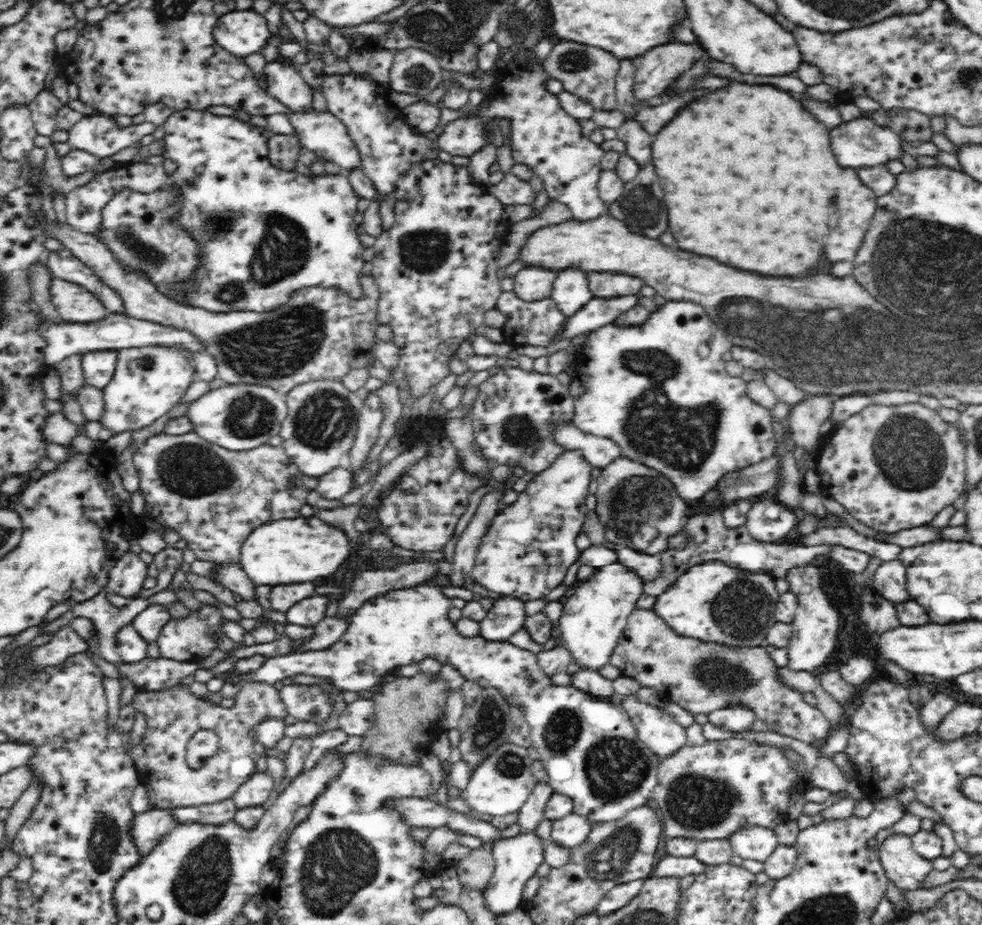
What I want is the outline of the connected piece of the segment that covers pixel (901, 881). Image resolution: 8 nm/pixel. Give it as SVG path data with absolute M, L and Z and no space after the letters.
M890 836L876 847L886 878L898 890L914 892L926 886L928 874L934 870L933 858L916 852L908 836Z

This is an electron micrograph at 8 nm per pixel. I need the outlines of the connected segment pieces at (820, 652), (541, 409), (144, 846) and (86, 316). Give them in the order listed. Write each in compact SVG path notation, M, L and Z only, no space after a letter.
M805 565L792 569L786 580L798 596L799 608L796 610L793 620L795 626L788 643L788 660L786 660L785 667L792 672L814 672L834 653L836 636L841 625L838 612L830 606L826 595L822 593L816 568Z
M506 365L496 374L490 371L487 380L478 387L472 420L474 436L484 458L497 464L522 463L528 472L536 474L564 450L549 436L547 426L554 419L572 418L573 398L554 375Z
M154 806L137 813L134 820L135 840L138 851L146 856L170 835L174 828L180 826L174 807Z
M51 275L48 290L52 304L66 322L85 323L100 320L107 313L107 308L94 293L72 281Z

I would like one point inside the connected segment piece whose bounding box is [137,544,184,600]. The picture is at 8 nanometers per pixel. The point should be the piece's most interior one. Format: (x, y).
(167, 559)

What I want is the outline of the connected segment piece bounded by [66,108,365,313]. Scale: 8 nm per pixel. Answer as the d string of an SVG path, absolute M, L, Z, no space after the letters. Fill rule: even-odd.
M182 108L173 110L162 125L166 146L162 156L150 156L140 164L130 162L107 169L84 186L67 192L68 224L75 230L93 234L100 220L100 208L120 187L130 185L140 191L149 191L176 181L186 197L180 223L200 241L202 252L198 268L198 276L202 277L196 278L196 290L192 292L196 306L212 312L268 312L286 305L296 292L310 287L335 288L354 300L364 296L364 247L354 222L360 195L354 191L344 171L312 177L297 171L278 171L266 157L268 148L262 129L235 116L216 116L206 110ZM166 160L174 162L176 168L168 172L164 168ZM192 177L194 184L187 186L185 180Z

